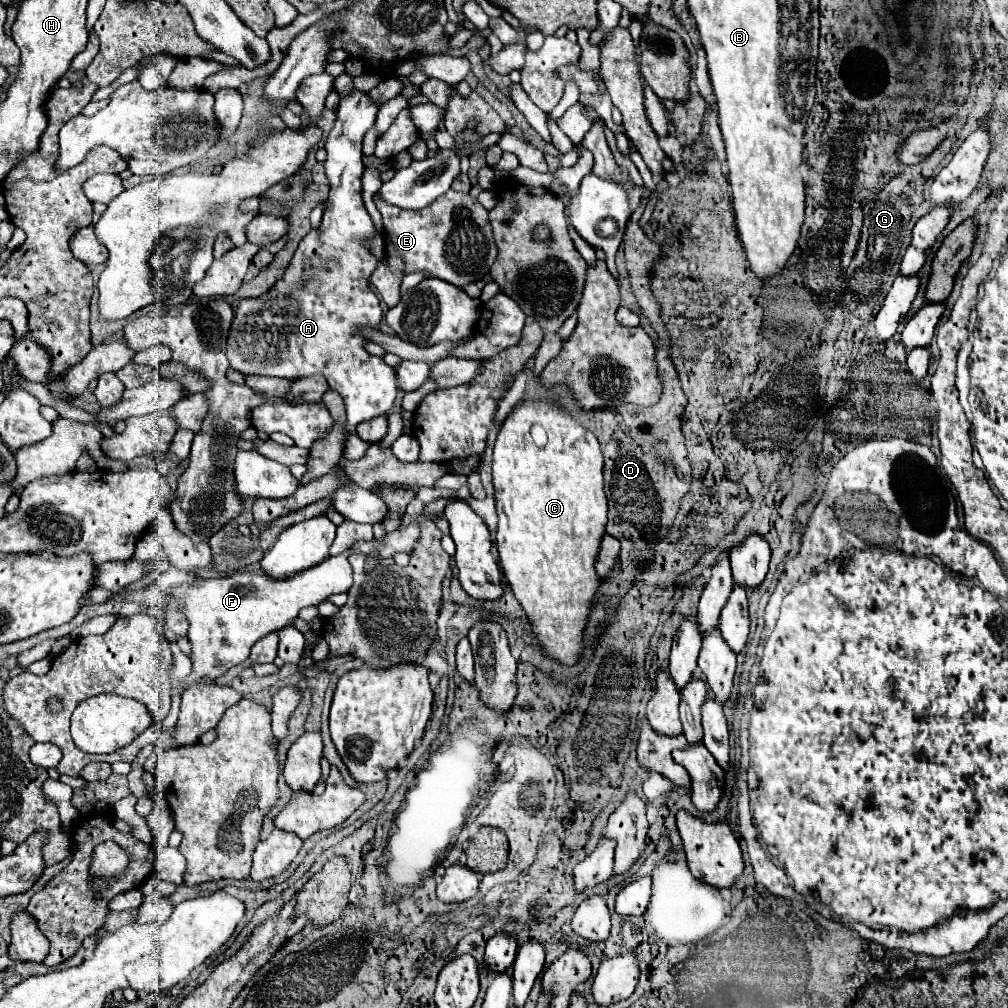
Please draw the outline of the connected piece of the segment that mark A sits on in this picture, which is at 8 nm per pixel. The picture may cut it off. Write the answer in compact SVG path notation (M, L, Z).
M354 90L352 96L340 100L334 128L330 130L324 144L328 152L324 172L330 182L330 196L326 200L322 224L310 230L300 240L284 278L268 294L240 300L226 348L230 368L238 370L240 374L264 374L292 380L312 374L324 374L329 387L335 389L343 398L350 430L354 430L363 421L388 414L396 398L394 370L382 358L370 356L364 350L366 340L360 336L360 326L368 324L372 328L378 328L382 318L380 300L368 286L368 278L372 274L372 268L376 268L378 260L362 246L362 238L374 236L374 224L362 202L362 138L374 126L376 112L378 106L372 104L370 98L360 90Z

